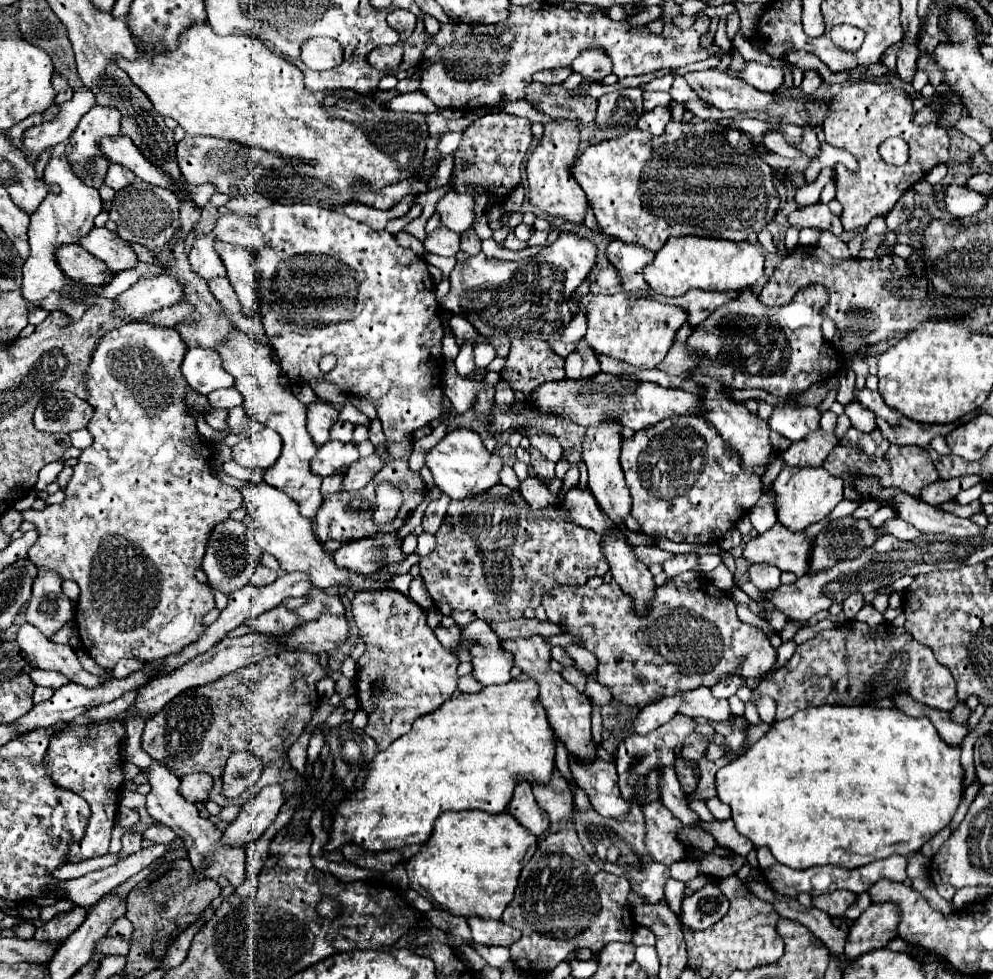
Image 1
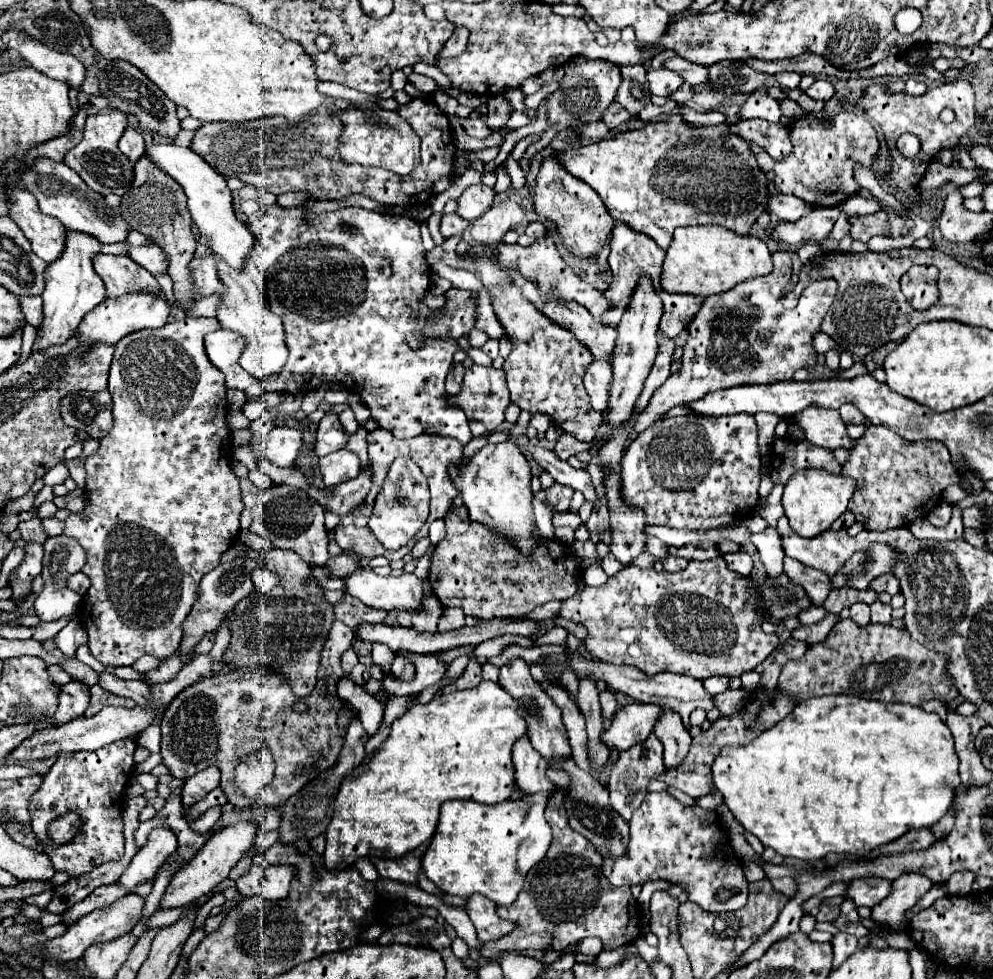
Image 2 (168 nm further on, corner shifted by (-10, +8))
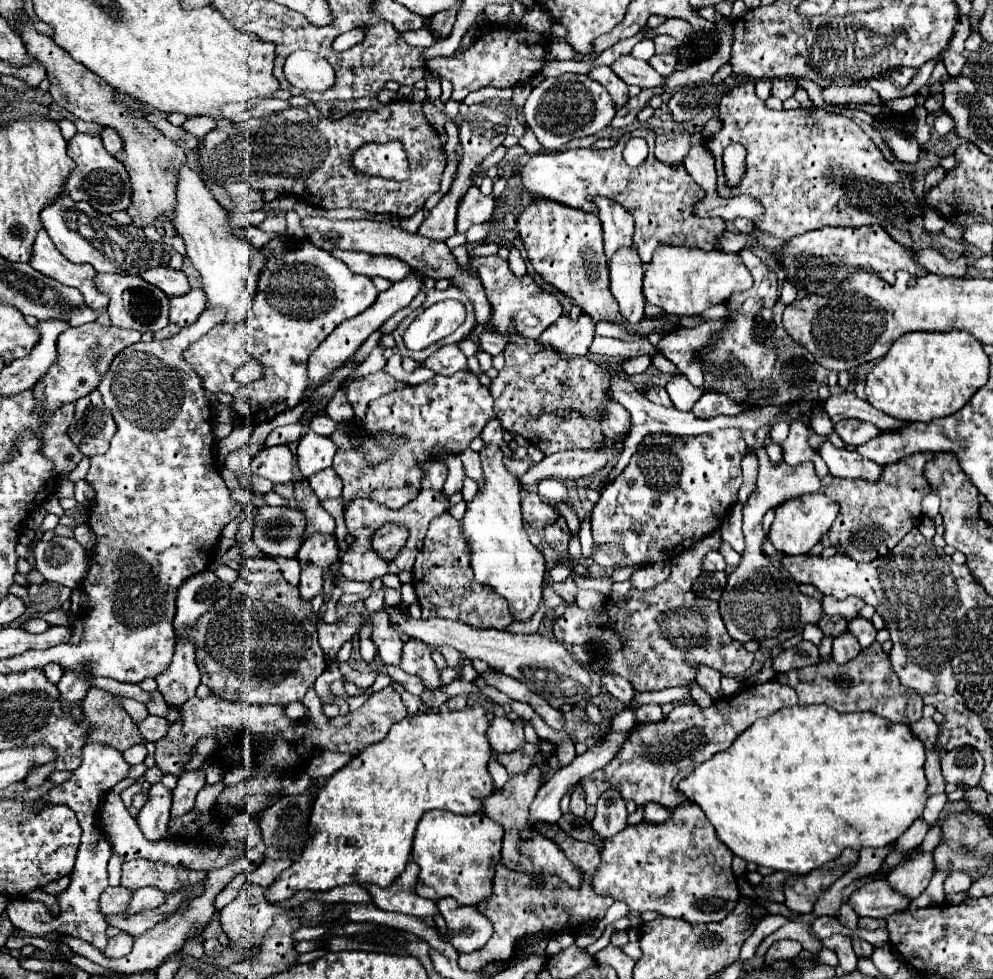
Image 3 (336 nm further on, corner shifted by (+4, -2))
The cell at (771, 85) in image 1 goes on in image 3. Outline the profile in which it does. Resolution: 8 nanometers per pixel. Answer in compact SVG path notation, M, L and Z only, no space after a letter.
M775 79L773 87L771 87L771 95L785 101L795 93L795 89L797 89L795 81L791 81L791 79Z

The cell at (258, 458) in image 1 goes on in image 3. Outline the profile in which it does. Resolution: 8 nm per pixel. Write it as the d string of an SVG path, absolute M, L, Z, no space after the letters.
M287 445L265 447L251 461L251 473L269 479L271 483L287 483L291 481L293 471L293 453Z

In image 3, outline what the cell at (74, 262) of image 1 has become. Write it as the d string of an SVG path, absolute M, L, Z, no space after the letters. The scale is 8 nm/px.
M97 273L95 275L95 287L97 291L109 295L109 319L117 327L129 327L137 329L141 333L145 331L159 331L169 323L169 299L167 295L145 283L139 275L111 275L111 273Z

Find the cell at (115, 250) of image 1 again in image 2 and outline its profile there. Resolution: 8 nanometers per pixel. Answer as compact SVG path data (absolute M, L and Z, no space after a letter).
M139 245L139 247L129 247L129 257L139 263L141 267L145 267L147 271L151 271L153 275L161 275L167 273L167 255L163 253L163 249L159 249L157 245Z

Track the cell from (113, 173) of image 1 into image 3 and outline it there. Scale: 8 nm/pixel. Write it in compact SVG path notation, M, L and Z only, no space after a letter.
M103 129L101 131L101 139L103 139L103 145L105 145L105 149L107 149L107 153L109 155L117 155L121 149L123 149L123 139L121 139L121 135L117 135L117 131L113 131L113 129Z

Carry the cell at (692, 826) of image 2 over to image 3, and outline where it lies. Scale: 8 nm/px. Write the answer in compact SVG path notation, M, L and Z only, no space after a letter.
M685 801L665 823L641 821L605 839L601 867L593 873L591 885L597 895L625 901L641 913L649 909L689 923L711 923L725 919L739 899L731 859L733 853L717 841L705 813L697 803Z

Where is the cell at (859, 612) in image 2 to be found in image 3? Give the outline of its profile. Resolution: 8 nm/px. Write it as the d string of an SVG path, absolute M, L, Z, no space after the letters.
M845 631L833 639L833 659L837 663L847 663L849 659L857 657L859 651L861 651L861 645L857 643L857 639L853 635L849 635L849 631Z

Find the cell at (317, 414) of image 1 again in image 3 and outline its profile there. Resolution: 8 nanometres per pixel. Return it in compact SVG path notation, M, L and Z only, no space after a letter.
M307 431L299 439L299 447L297 447L299 471L305 477L311 477L313 473L317 473L321 469L331 467L335 451L337 451L337 447L329 437L319 435L315 431Z

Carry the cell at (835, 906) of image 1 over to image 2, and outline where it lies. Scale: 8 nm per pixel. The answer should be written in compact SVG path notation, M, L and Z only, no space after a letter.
M853 879L849 883L847 897L851 897L857 905L875 907L889 893L891 893L891 881L887 879L875 879L873 883L867 883L867 879Z

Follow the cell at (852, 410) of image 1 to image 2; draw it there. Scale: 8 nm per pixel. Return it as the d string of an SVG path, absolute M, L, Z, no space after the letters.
M875 425L855 441L855 449L851 449L849 461L843 465L841 473L857 481L857 491L849 501L849 511L867 531L907 527L907 523L927 517L927 513L941 501L943 491L959 481L951 455L941 441L923 439L909 443L889 429Z

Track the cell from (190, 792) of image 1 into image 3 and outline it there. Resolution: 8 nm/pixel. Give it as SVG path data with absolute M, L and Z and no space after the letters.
M201 769L189 771L179 777L177 787L173 789L173 805L171 805L171 817L181 817L193 809L195 797L205 785L205 773Z

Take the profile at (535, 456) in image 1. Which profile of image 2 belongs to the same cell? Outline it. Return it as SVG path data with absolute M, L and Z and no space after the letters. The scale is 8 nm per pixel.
M555 483L551 489L547 489L547 501L549 505L559 511L559 513L567 513L571 509L571 499L573 499L573 489L563 487L559 483Z

